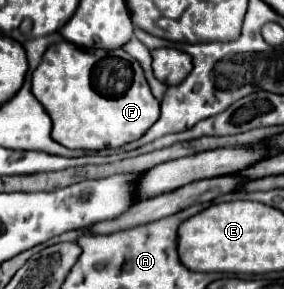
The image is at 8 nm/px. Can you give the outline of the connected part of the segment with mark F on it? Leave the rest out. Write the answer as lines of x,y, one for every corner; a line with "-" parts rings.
68,41
54,43
46,49
42,63
32,73
32,93
52,117
52,139
68,149
98,151
106,147
122,147
140,139
160,117
160,101
152,95
142,67
122,49
82,49

